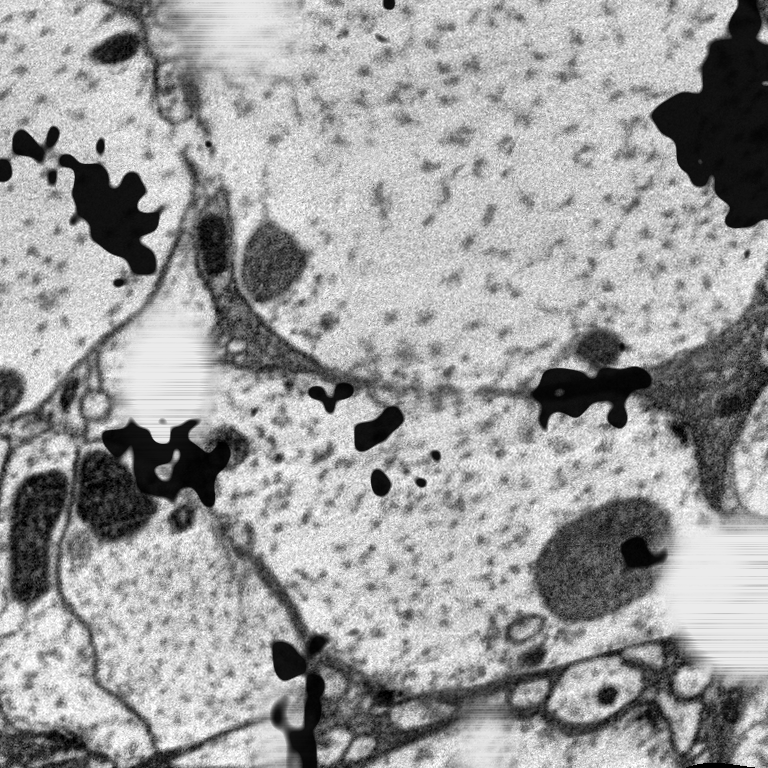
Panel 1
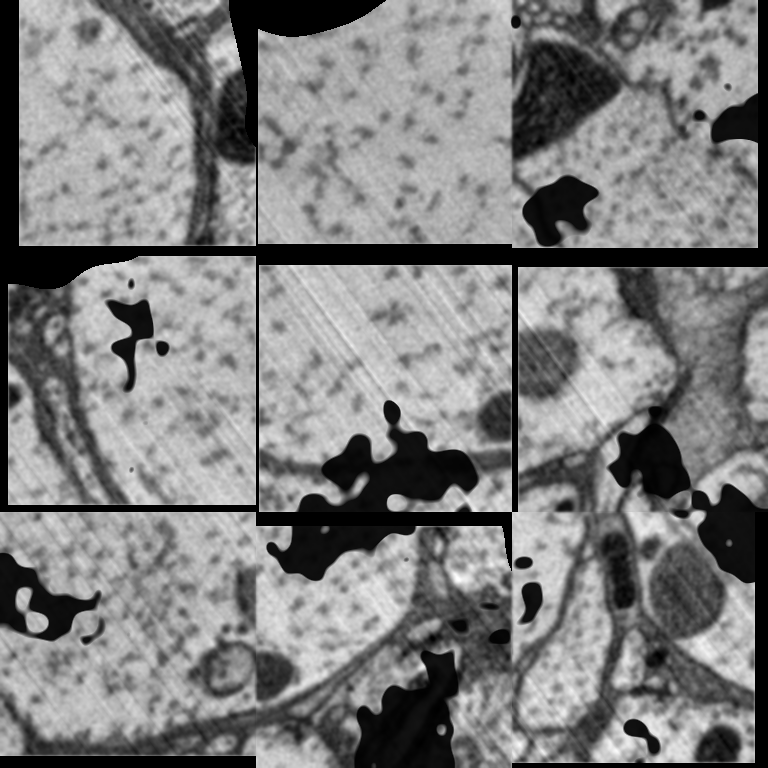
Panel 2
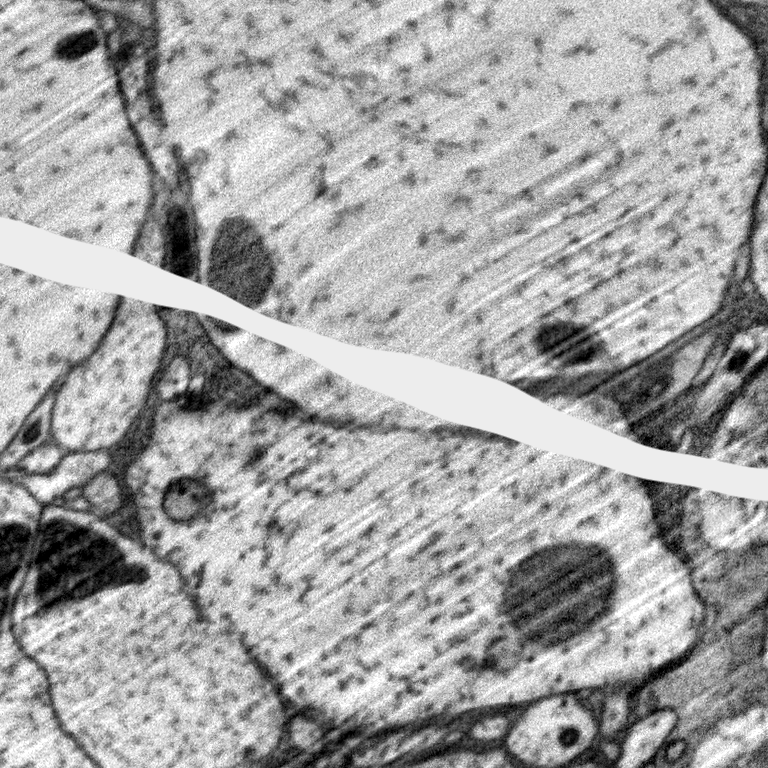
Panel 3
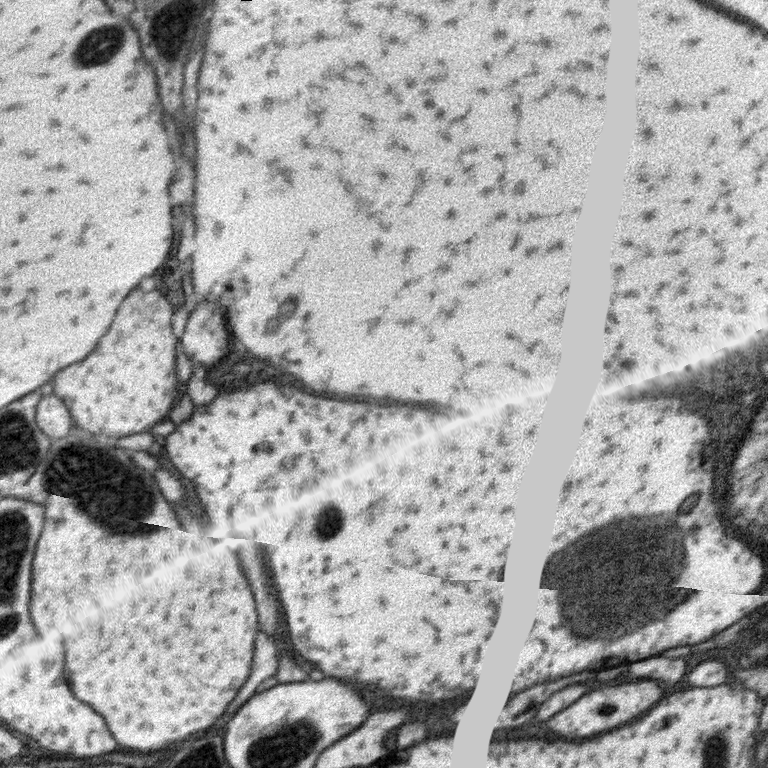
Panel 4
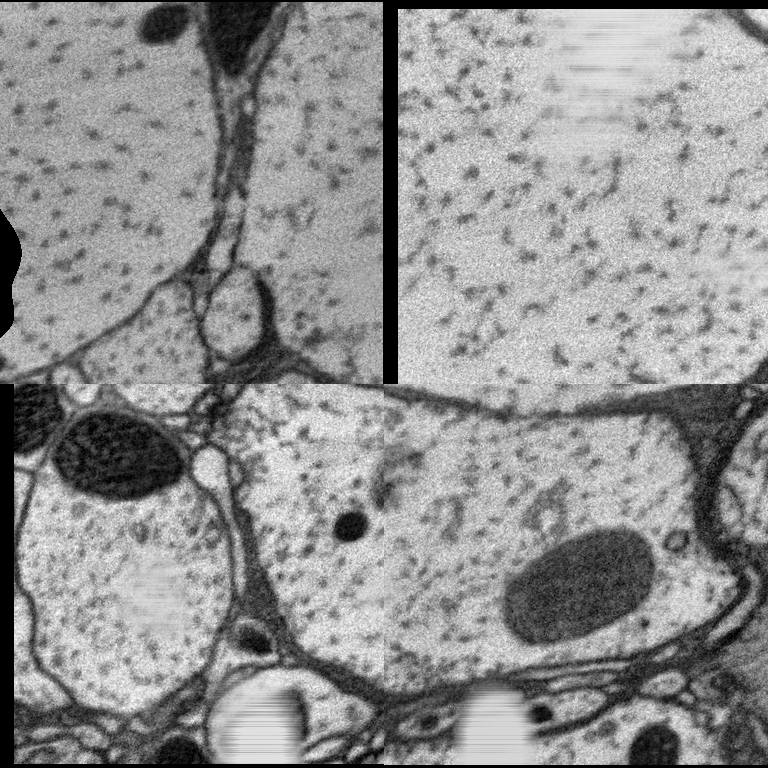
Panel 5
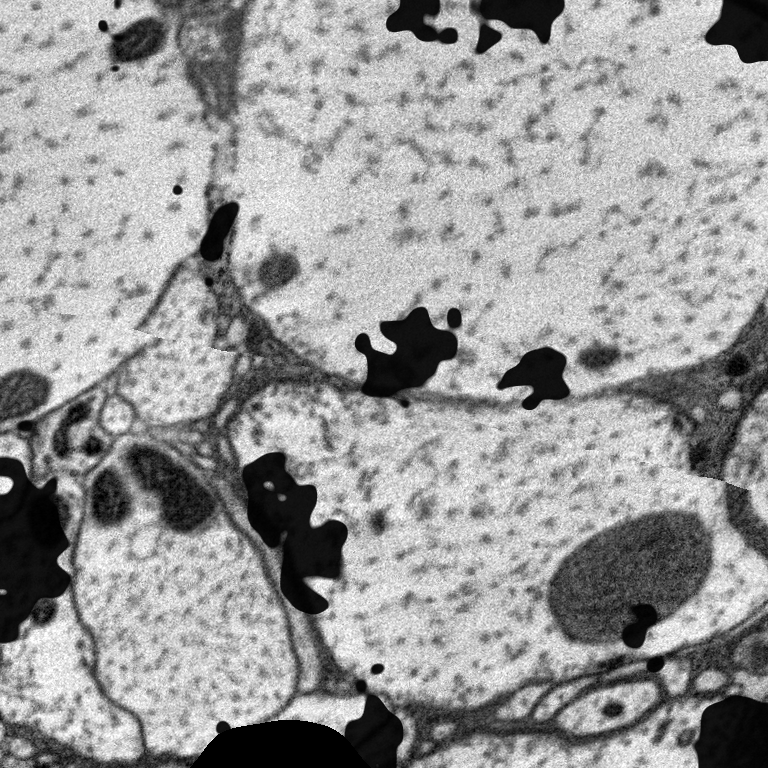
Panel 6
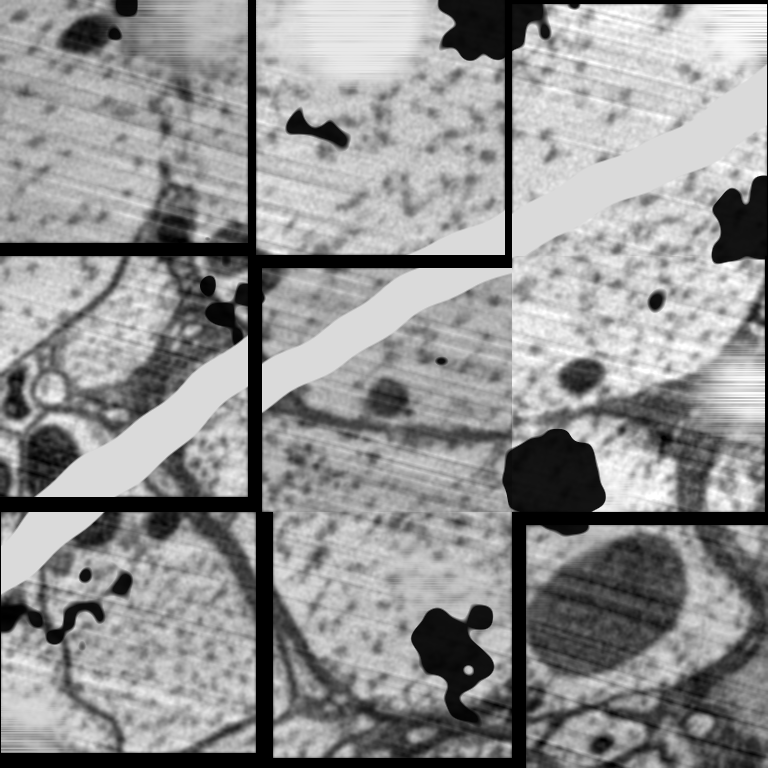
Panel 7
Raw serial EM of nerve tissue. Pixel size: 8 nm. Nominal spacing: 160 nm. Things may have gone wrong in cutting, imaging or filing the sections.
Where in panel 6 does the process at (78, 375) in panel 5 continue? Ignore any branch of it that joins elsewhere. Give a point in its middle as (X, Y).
(119, 417)

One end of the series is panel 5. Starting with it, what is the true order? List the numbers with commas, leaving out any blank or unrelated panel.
5, 4, 6, 7, 1, 3, 2

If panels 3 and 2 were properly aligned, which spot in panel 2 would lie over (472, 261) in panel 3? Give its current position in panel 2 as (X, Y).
(423, 342)

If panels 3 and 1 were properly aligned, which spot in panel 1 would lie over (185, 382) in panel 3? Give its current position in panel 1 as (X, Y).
(220, 345)

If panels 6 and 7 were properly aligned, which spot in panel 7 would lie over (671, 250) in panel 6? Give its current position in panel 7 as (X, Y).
(665, 273)

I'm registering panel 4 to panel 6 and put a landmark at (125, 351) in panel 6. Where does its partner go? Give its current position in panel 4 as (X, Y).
(54, 357)

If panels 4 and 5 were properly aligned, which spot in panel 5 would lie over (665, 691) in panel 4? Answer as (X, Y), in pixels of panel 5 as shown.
(597, 703)

